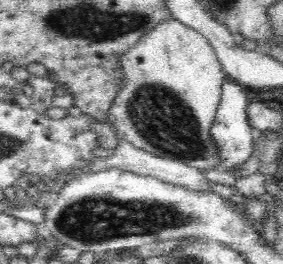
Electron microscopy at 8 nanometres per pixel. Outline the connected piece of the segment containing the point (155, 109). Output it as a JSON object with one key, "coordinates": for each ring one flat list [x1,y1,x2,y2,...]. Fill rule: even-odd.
{"coordinates":[[173,18,148,31,134,47,119,57,119,64,124,70,126,85,116,95,110,107,108,123,97,120,92,123,100,148,114,150,118,146,118,139,121,139,157,157,184,162,199,170,220,169,220,149,212,138,211,126,215,121,222,87,228,75,223,71,210,42,200,32]]}

